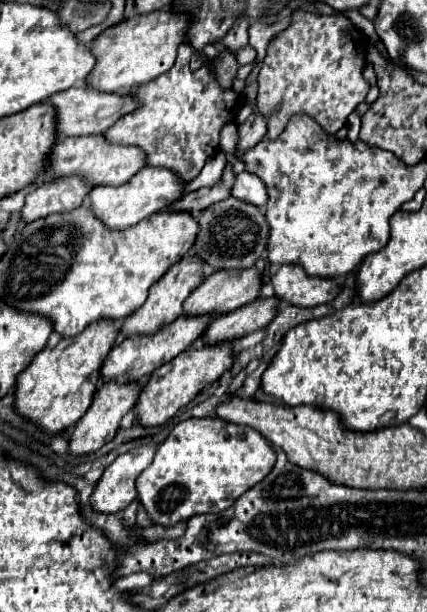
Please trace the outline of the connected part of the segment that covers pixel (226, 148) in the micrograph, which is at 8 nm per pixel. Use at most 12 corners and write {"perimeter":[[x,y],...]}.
{"perimeter":[[237,124],[221,130],[219,148],[227,154],[239,152]]}

